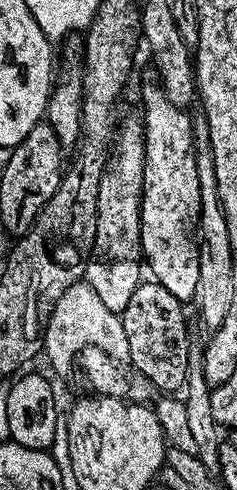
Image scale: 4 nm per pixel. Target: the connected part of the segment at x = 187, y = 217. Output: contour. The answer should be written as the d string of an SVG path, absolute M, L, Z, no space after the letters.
M154 82L143 86L143 143L145 144L145 172L143 173L143 203L141 204L141 254L145 266L151 269L150 277L177 296L184 304L190 303L197 292L197 242L193 235L197 230L197 219L201 208L201 188L197 180L195 160L195 135L193 125L187 119L188 111L179 109L166 99L163 87Z

